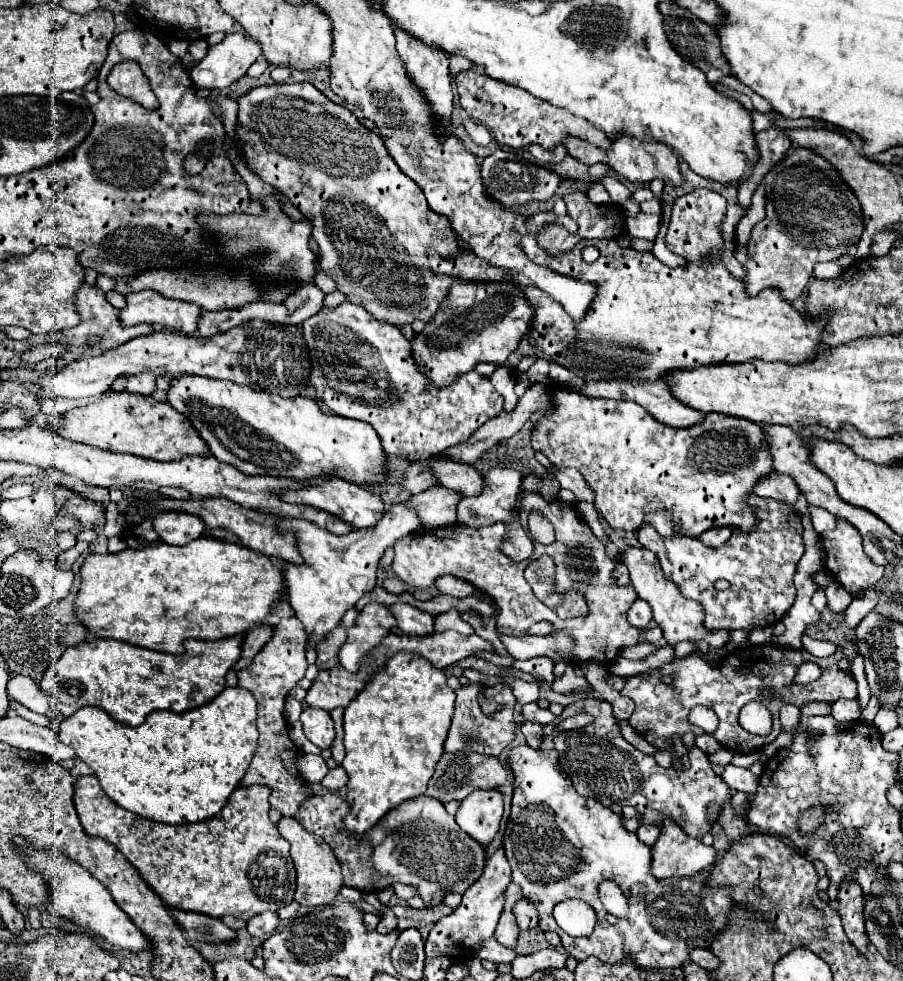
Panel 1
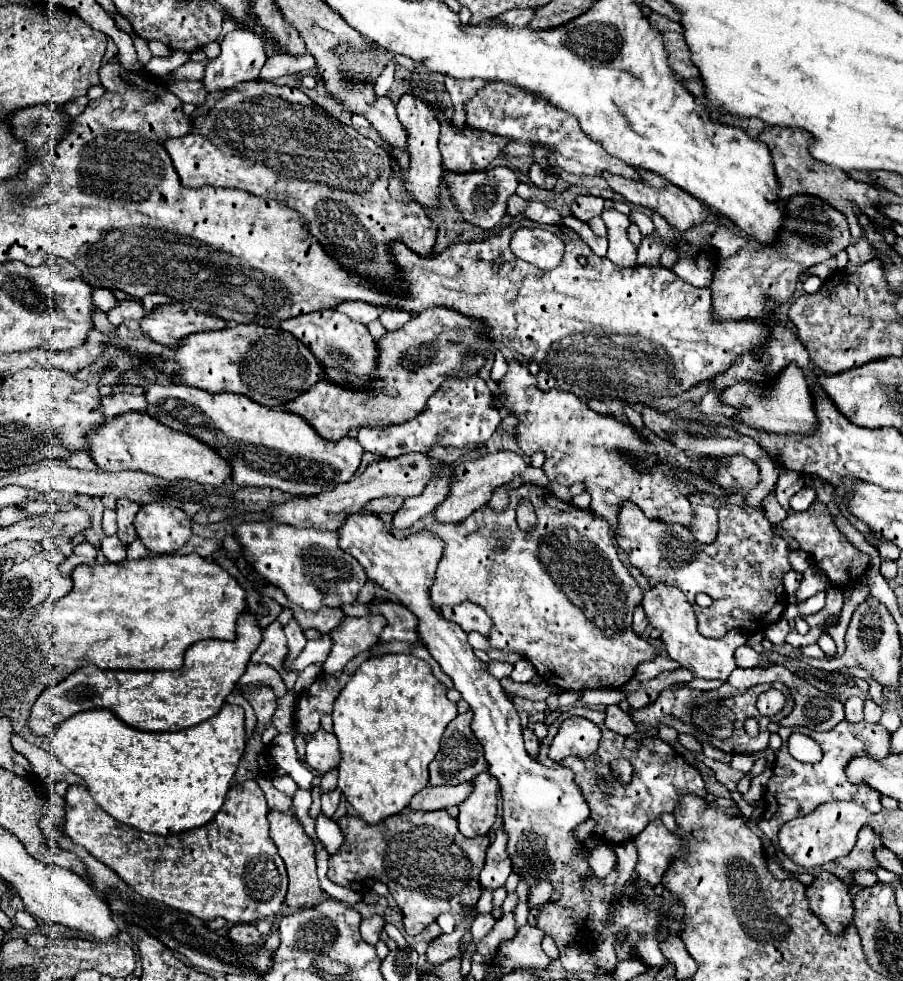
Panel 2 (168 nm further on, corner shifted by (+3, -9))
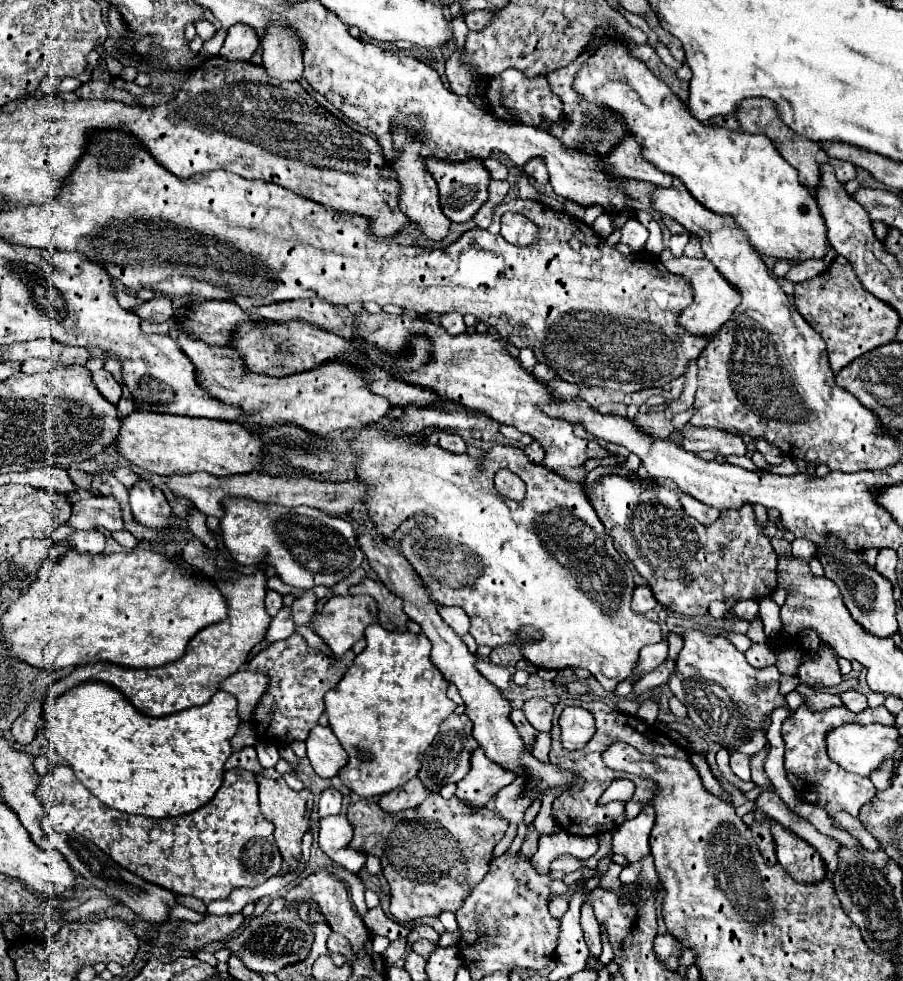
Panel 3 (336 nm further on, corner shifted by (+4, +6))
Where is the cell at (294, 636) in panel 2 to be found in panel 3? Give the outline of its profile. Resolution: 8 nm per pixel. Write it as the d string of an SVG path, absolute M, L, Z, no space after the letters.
M307 590L303 596L299 596L291 606L295 624L309 624L315 614L315 604L317 604L317 596L313 590Z

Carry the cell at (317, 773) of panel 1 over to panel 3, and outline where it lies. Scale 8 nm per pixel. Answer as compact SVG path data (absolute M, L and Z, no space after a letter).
M331 815L321 820L321 830L319 830L321 850L345 870L357 874L365 864L365 854L349 848L351 838L353 838L353 828L347 822L345 815Z

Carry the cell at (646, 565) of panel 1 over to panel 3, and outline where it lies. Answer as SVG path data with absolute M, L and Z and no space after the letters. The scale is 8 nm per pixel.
M689 630L683 638L685 646L679 652L675 674L669 678L671 692L687 708L691 722L713 742L721 744L729 752L757 754L765 746L765 718L771 716L775 708L787 708L785 696L779 692L779 670L777 666L767 666L755 670L725 636L705 636L703 632Z

